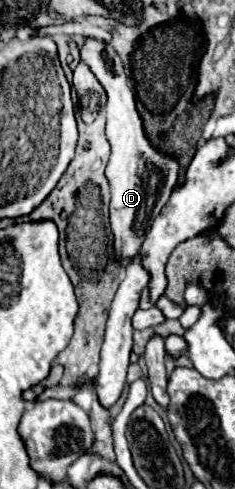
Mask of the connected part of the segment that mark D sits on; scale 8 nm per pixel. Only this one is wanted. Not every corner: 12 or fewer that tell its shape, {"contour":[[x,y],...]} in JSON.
{"contour":[[85,39],[107,91],[115,253],[131,259],[179,175],[143,129],[119,55]]}

